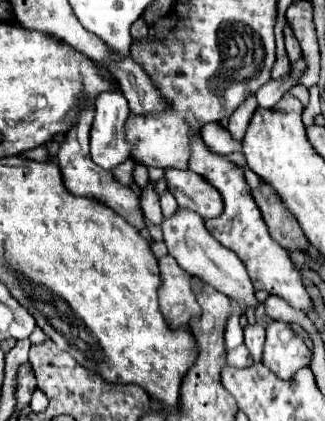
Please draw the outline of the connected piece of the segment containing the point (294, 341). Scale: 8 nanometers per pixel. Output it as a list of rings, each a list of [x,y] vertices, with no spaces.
[[[271,321],[267,327],[263,365],[279,379],[291,379],[299,369],[309,367],[309,349],[289,323]]]

